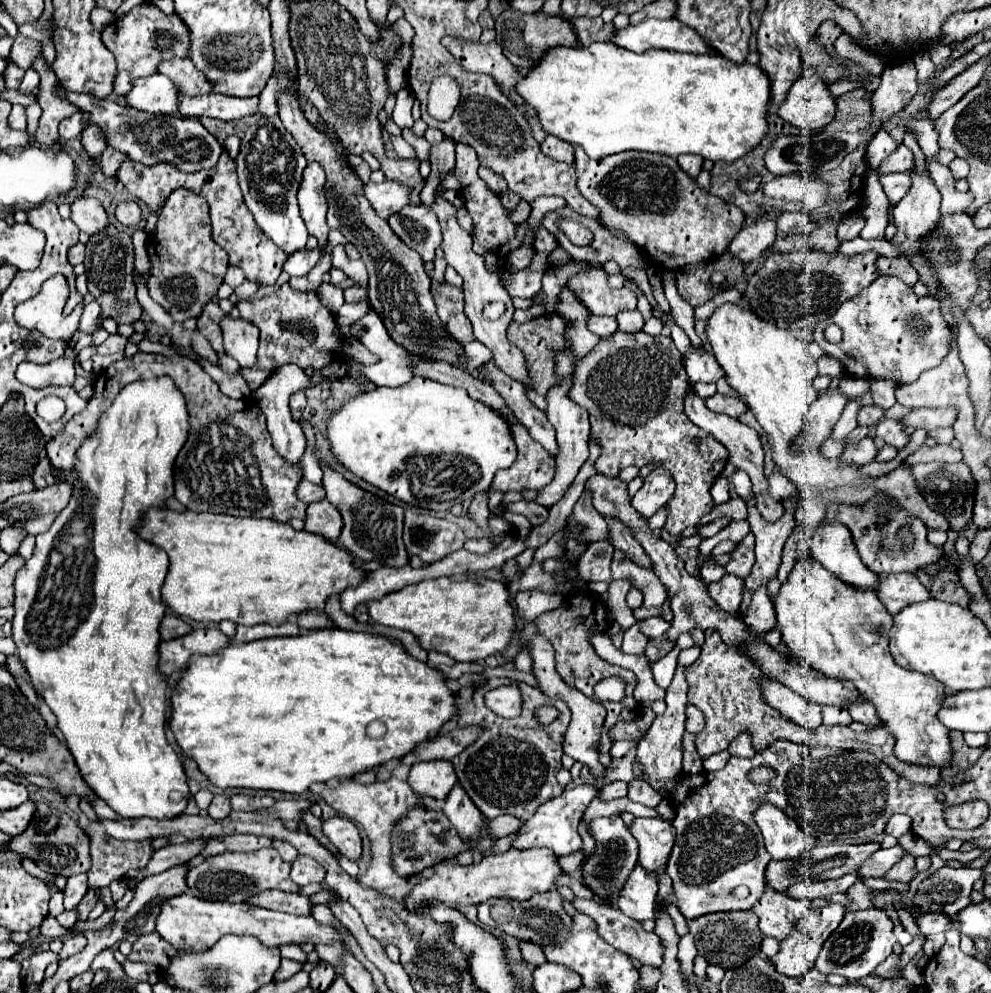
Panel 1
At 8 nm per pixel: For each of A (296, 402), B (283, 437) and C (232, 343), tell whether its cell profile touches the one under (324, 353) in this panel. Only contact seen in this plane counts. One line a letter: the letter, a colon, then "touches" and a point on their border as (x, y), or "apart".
A: apart
B: touches (278, 369)
C: touches (258, 341)

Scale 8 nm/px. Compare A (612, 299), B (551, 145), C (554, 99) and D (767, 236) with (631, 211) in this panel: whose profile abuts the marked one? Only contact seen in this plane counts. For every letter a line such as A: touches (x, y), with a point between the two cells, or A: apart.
A: apart
B: touches (574, 155)
C: touches (623, 152)
D: touches (733, 237)

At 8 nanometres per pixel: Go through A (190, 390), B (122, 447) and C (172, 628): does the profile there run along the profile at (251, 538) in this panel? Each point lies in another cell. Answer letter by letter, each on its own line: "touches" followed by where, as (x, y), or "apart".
A: touches (237, 515)
B: touches (157, 547)
C: touches (174, 614)

